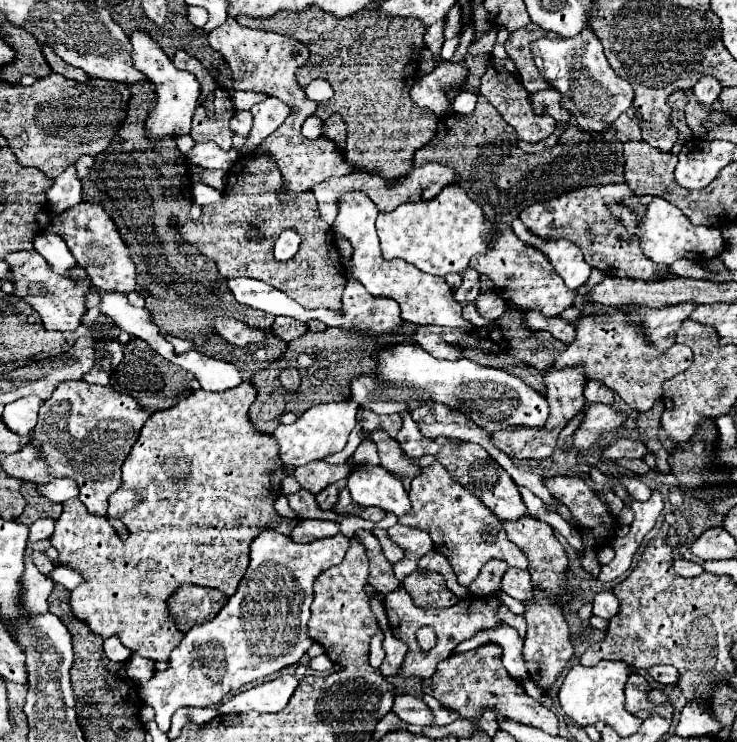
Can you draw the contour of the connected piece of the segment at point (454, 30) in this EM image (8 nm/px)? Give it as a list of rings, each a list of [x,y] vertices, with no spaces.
[[[454,5],[446,17],[446,25],[444,25],[444,37],[456,37],[462,29],[462,21],[460,21],[460,5]]]

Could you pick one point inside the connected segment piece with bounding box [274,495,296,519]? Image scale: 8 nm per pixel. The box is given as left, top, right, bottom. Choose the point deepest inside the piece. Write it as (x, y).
(282, 508)

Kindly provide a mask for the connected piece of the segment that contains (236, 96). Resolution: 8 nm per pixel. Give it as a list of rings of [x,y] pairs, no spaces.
[[[232,91],[232,103],[236,109],[252,109],[256,103],[264,99],[266,95],[258,91]]]

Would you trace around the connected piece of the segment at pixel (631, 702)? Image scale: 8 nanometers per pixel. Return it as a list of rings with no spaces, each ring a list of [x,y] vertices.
[[[632,673],[626,683],[626,709],[642,719],[652,717],[654,713],[658,713],[658,717],[672,719],[672,715],[674,715],[672,703],[666,701],[666,705],[654,705],[648,699],[650,689],[654,689],[654,687],[650,687],[650,683],[640,673]]]

